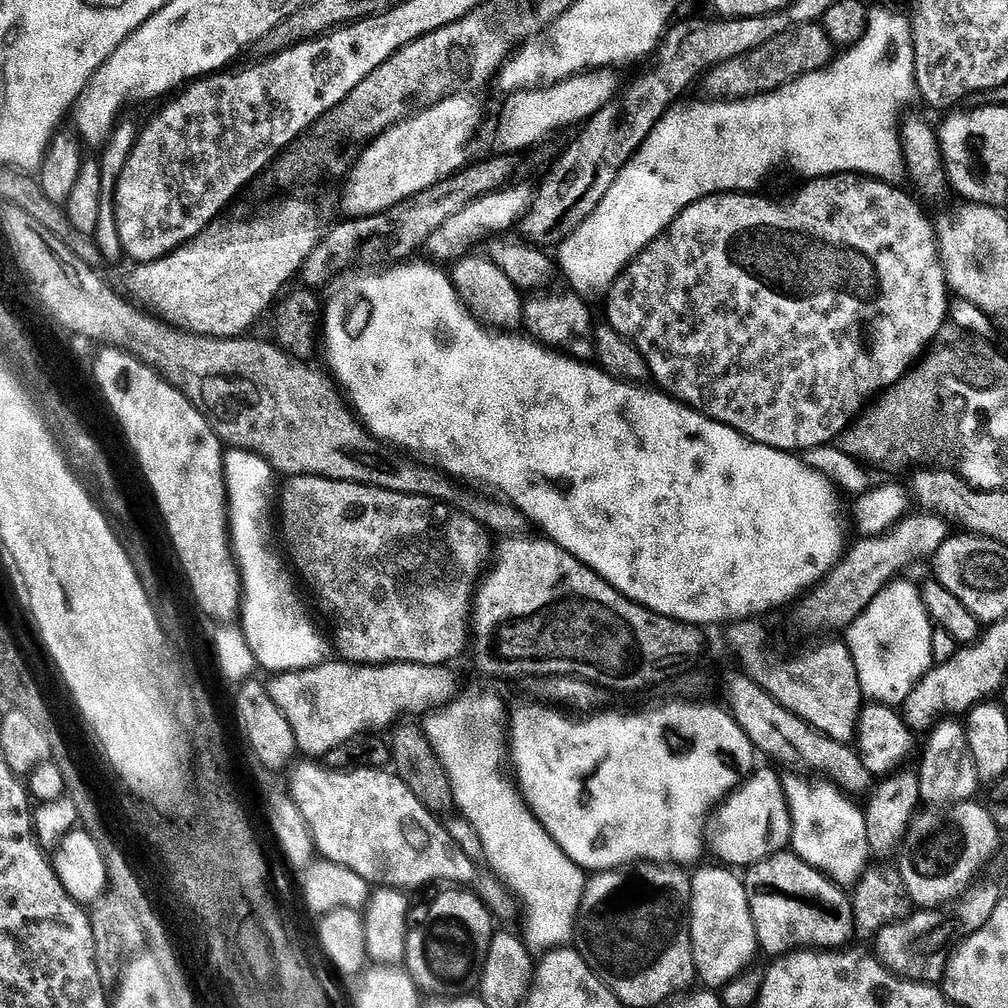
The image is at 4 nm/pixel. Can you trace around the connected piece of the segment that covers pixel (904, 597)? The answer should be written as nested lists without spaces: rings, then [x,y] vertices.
[[[892,580],[845,635],[851,650],[859,686],[865,699],[883,706],[901,707],[918,683],[935,665],[934,621],[923,602],[923,593],[910,582]]]

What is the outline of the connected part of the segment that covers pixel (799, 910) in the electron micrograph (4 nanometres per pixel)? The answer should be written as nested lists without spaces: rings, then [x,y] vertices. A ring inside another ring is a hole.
[[[768,888],[762,892],[751,892],[748,896],[750,914],[756,927],[756,943],[759,951],[768,958],[779,958],[797,950],[840,950],[854,932],[854,922],[824,918],[818,914],[820,894],[782,894],[780,888]]]

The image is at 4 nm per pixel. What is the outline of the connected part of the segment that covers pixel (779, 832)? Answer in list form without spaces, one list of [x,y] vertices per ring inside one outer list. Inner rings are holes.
[[[757,767],[745,779],[744,783],[720,805],[714,816],[714,832],[716,837],[711,837],[710,848],[716,851],[716,856],[721,865],[731,866],[736,870],[744,870],[753,864],[762,862],[766,858],[785,851],[792,843],[792,815],[788,809],[788,799],[784,793],[784,780],[775,772],[777,769]]]

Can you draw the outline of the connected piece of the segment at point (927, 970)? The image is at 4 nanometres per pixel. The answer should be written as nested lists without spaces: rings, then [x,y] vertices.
[[[916,910],[907,920],[894,925],[883,925],[876,936],[875,959],[887,972],[902,980],[915,980],[918,984],[939,985],[944,978],[949,953],[944,952],[948,939],[956,928],[944,921],[940,910]]]

